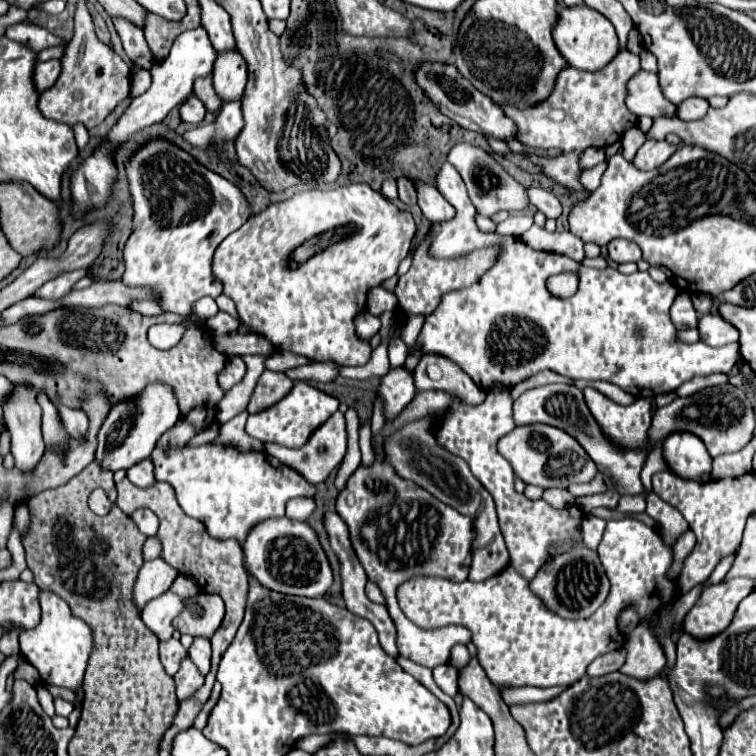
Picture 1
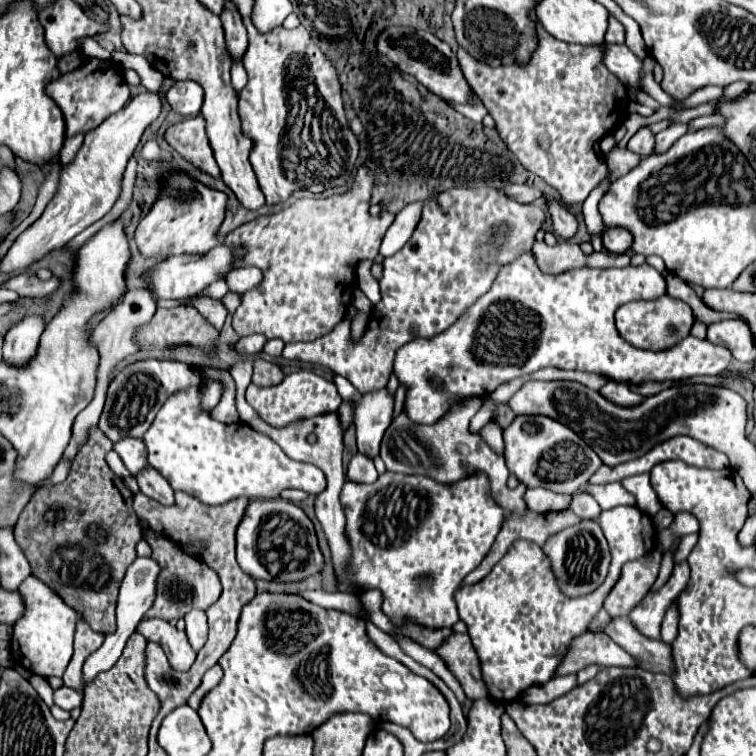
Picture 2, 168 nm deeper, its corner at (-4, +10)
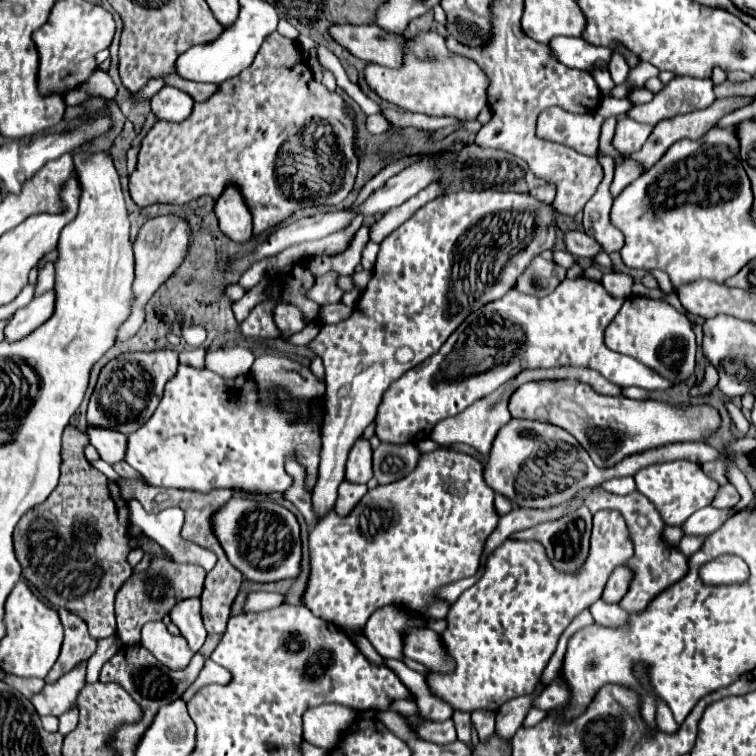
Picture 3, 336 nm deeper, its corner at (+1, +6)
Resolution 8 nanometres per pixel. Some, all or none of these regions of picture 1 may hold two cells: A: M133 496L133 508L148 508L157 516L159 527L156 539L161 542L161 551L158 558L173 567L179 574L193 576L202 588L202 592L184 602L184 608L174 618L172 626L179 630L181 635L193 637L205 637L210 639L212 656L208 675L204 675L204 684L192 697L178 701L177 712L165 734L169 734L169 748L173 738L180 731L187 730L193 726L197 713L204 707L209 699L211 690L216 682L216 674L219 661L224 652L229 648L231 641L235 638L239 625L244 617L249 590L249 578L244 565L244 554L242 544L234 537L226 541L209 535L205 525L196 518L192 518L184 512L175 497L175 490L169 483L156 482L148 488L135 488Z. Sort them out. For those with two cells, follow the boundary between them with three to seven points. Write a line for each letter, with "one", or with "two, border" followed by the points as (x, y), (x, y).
A: two, border (202, 591), (216, 593), (221, 598), (224, 606), (223, 619), (211, 639)

